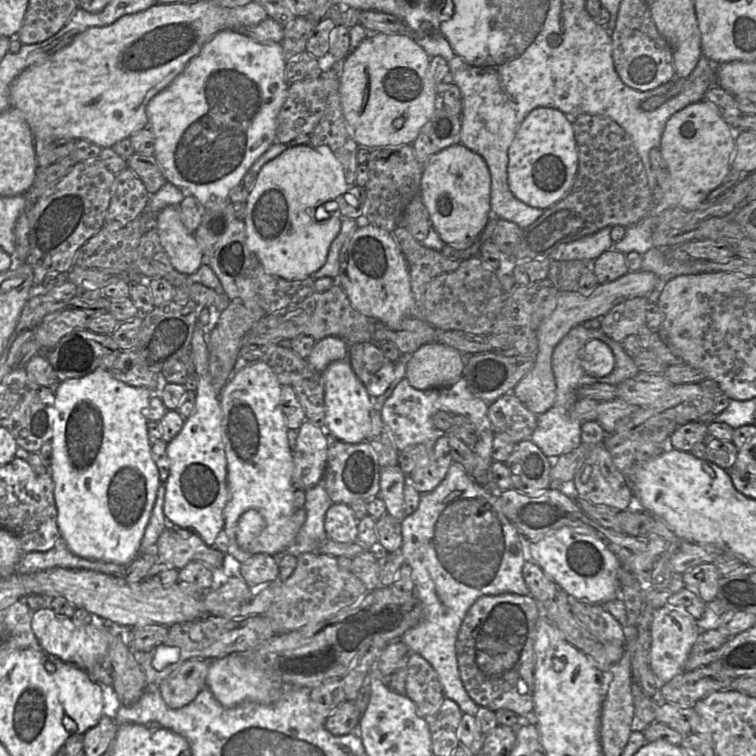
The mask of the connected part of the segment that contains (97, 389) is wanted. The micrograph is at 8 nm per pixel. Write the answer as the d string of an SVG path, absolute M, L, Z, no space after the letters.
M97 368L92 373L77 379L61 382L55 393L53 407L53 436L51 439L52 460L50 475L54 483L54 500L57 508L57 524L61 537L75 555L103 562L129 565L139 556L141 541L156 500L160 480L156 464L152 459L151 443L148 438L146 418L150 398L154 392L143 387L132 387L115 379L108 370Z

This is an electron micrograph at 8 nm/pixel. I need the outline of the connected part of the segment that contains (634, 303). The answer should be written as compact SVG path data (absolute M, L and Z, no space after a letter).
M634 297L617 304L602 317L600 329L622 344L627 336L637 335L645 325L647 305L647 297Z

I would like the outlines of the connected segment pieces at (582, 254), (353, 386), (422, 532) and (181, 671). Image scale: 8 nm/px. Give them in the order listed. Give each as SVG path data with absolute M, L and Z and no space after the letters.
M606 226L593 234L562 244L548 257L556 262L575 259L593 262L605 251L612 248L615 249L613 246L614 242L610 235L612 227L613 226Z
M348 359L332 362L321 373L321 377L324 386L326 432L345 443L367 441L372 425L373 399L353 371Z
M453 462L448 469L448 472L443 481L432 491L421 494L420 503L417 510L411 515L407 515L402 520L402 546L399 550L404 563L407 563L412 569L412 580L414 583L414 593L416 597L423 603L424 618L416 627L409 629L402 636L401 640L406 644L409 650L413 653L419 654L427 660L438 675L441 683L443 694L445 698L449 698L461 709L462 713L474 715L477 713L479 706L469 697L465 687L462 683L458 661L456 657L456 641L462 621L472 606L472 604L481 596L485 595L501 595L506 593L528 596L530 591L524 581L522 575L523 565L527 560L531 560L529 555L530 540L524 535L520 534L514 524L506 517L502 510L501 501L497 493L493 493L489 488L484 487L475 482L470 475L466 473L463 466L459 463Z
M204 659L185 661L158 684L157 690L169 708L182 708L197 697L205 687L210 662Z

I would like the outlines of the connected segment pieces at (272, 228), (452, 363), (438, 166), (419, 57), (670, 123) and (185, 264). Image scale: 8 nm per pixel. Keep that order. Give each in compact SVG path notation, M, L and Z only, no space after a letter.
M299 145L285 150L266 163L260 170L253 189L246 200L246 243L260 260L265 271L286 280L299 280L317 272L326 262L331 243L339 234L342 224L340 209L324 221L317 221L315 212L318 206L328 201L336 201L350 187L345 181L342 164L328 146L313 147Z
M431 342L408 357L406 378L418 390L448 387L464 374L464 355L445 344Z
M461 143L432 155L423 167L420 193L432 227L446 245L467 248L481 235L491 217L491 175L479 154Z
M369 33L340 64L340 105L350 135L360 147L385 149L412 145L439 106L431 81L430 56L409 35Z
M703 100L686 106L667 121L661 137L660 151L670 172L670 188L663 194L661 202L656 204L657 211L675 207L697 210L707 196L723 184L731 169L731 160L735 152L735 133L718 110Z
M169 205L159 211L156 229L160 243L177 271L190 275L204 263L203 252L194 233L182 222L179 206Z

